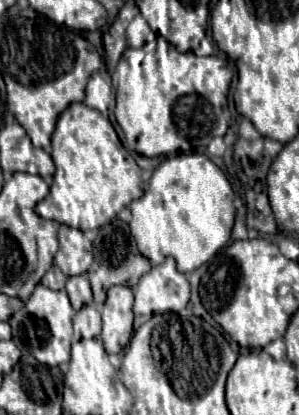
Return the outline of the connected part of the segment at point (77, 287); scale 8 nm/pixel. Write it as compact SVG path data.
M84 274L80 276L70 276L66 282L66 292L70 296L70 302L74 306L74 310L80 310L84 304L92 302L92 290L90 290L90 282Z

